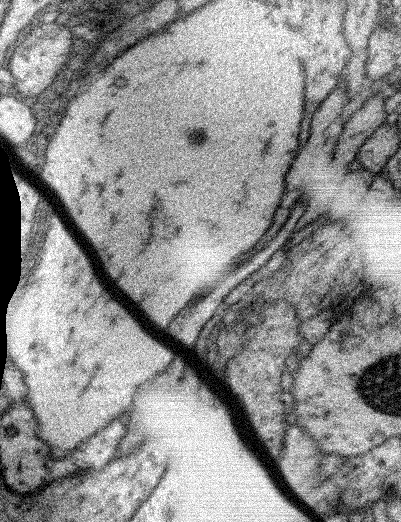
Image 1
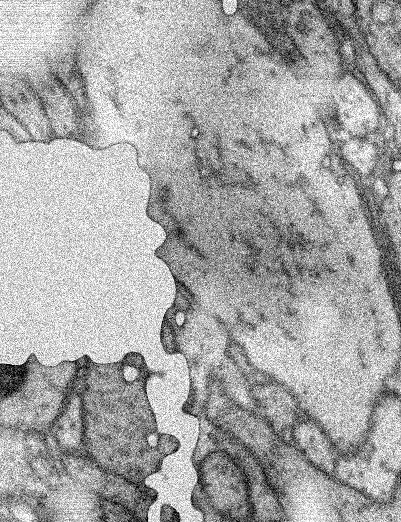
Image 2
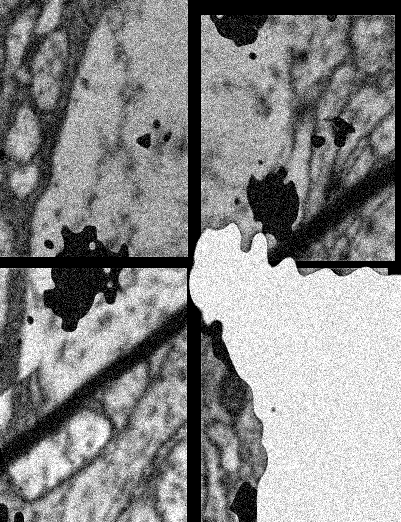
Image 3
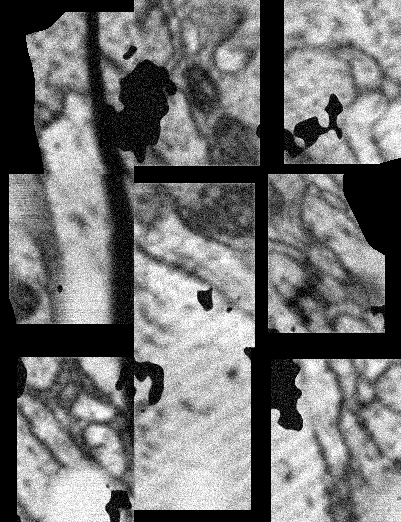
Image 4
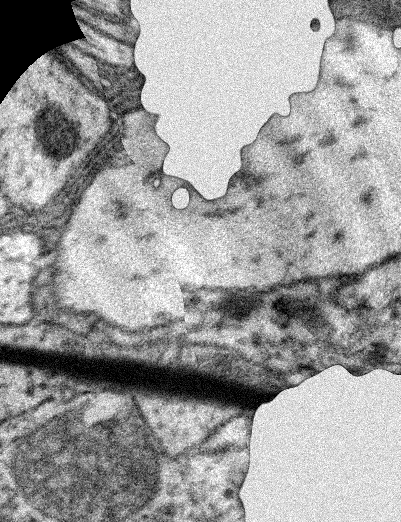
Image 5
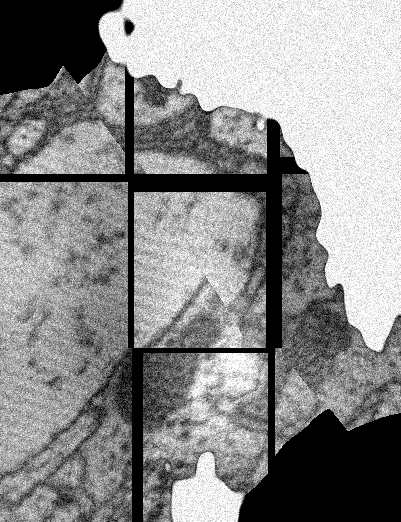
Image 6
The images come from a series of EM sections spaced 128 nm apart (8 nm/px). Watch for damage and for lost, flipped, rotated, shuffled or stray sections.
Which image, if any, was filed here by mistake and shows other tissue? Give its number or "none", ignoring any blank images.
none

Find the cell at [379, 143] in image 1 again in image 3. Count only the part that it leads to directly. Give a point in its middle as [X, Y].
[385, 139]

